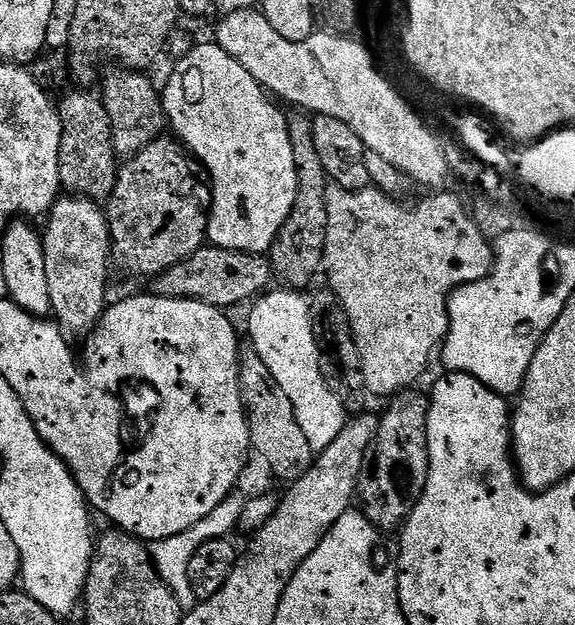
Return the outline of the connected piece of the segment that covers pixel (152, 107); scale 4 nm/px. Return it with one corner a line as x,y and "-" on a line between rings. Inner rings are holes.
125,68
111,70
114,71
106,79
101,79
103,82
100,97
108,112
114,153
118,156
133,156
148,148
148,144
163,137
167,120
166,111
162,108
162,95
159,87
154,87
146,79
145,73

